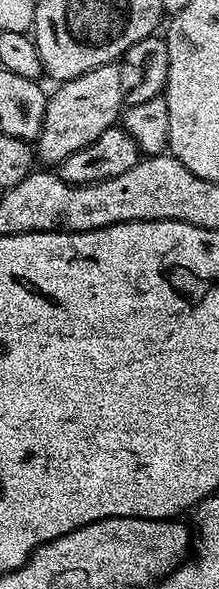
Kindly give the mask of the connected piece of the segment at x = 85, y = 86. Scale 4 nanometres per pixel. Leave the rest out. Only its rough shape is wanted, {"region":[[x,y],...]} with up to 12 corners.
{"region":[[117,63],[47,97],[36,154],[54,166],[121,117]]}

